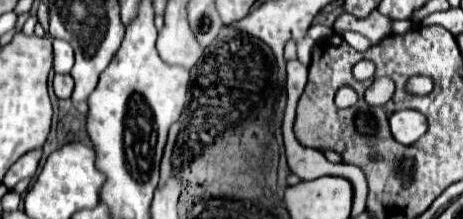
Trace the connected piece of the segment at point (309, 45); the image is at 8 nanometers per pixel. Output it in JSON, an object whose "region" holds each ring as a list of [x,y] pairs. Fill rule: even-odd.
{"region":[[[308,38],[305,41],[298,43],[298,59],[306,66],[309,66],[312,58],[312,51],[314,49],[315,42]]]}

